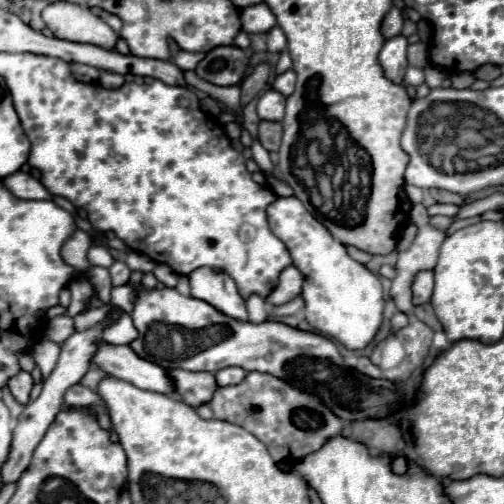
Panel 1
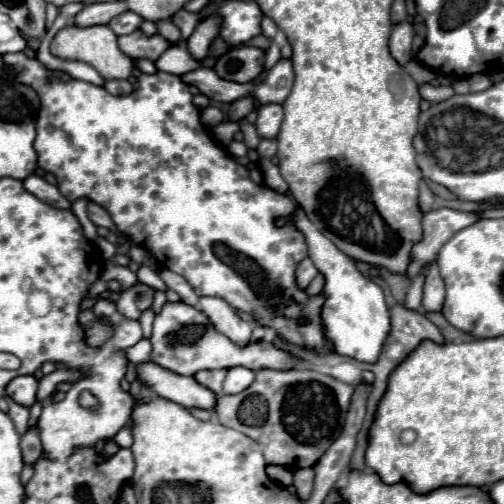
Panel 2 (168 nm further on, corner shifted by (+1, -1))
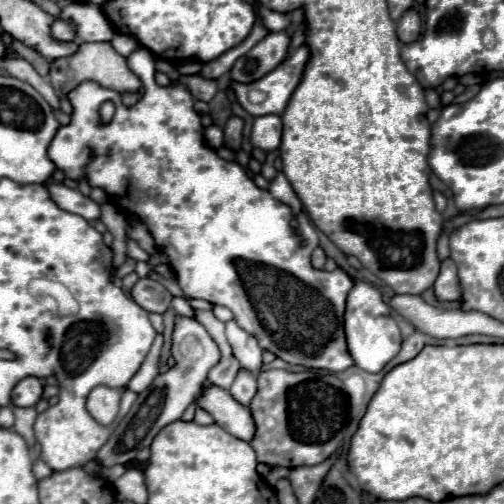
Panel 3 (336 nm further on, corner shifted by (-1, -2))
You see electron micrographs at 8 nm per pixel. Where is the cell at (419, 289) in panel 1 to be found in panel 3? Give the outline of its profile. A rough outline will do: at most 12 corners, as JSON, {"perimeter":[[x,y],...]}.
{"perimeter":[[444,259],[434,297],[438,301],[458,301],[460,287],[456,265]]}

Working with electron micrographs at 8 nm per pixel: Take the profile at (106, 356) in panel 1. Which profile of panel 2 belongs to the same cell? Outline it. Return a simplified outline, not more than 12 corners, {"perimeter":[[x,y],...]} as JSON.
{"perimeter":[[146,362],[142,384],[184,408],[216,408],[216,394],[194,378]]}

